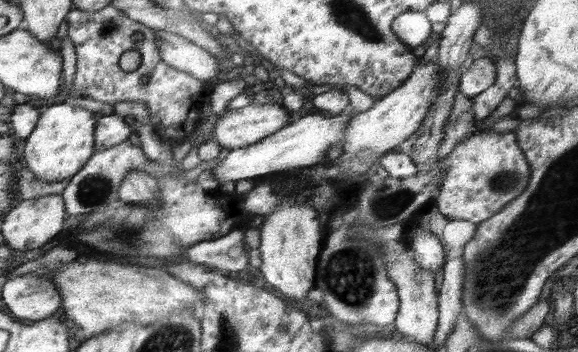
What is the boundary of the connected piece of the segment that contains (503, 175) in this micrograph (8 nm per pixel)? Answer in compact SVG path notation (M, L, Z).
M476 127L476 131L457 144L447 157L440 159L439 164L444 167L440 175L440 195L433 204L452 219L476 224L487 221L528 186L532 168L523 154L514 132L499 134L492 127Z

